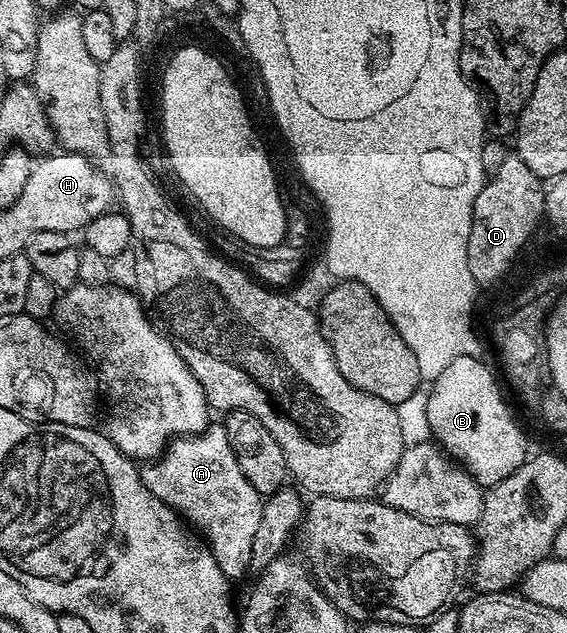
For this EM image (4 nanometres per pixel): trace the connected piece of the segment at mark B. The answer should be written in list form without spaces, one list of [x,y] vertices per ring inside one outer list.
[[[461,357],[429,386],[427,415],[433,440],[479,485],[499,485],[526,460],[526,437],[510,414],[494,373],[478,357]]]

